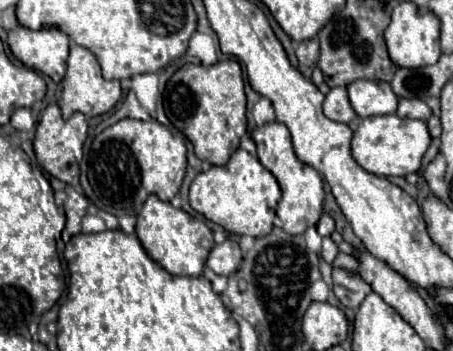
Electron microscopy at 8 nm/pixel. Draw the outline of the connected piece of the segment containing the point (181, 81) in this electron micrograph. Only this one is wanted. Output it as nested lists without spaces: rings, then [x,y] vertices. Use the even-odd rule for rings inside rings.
[[[235,60],[215,62],[213,66],[181,66],[165,86],[163,106],[171,124],[193,142],[195,156],[215,166],[227,164],[239,148],[239,138],[247,132],[245,84],[241,66]]]

